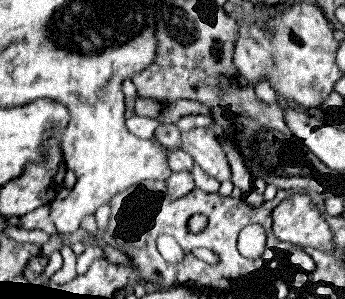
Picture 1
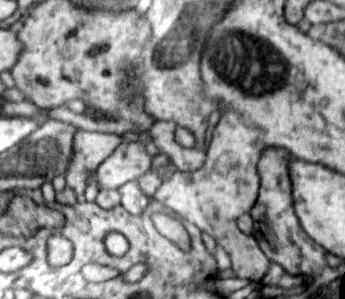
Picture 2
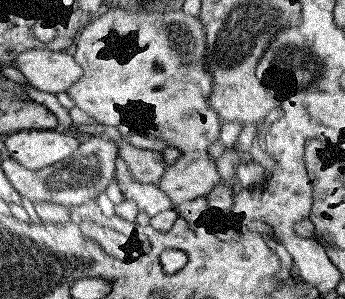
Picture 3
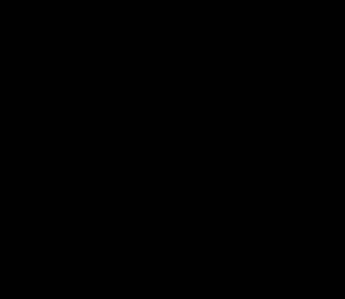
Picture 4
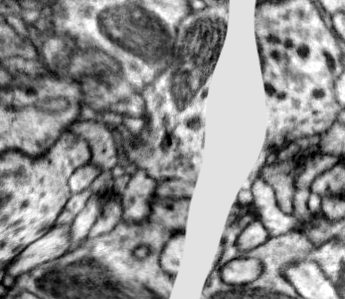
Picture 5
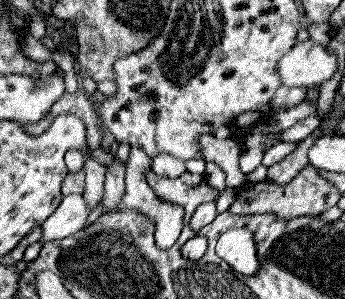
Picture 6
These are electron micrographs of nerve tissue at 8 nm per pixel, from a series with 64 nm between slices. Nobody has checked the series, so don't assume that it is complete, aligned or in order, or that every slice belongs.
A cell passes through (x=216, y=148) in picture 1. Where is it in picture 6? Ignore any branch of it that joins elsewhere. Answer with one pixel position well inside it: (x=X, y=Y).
(x=188, y=82)

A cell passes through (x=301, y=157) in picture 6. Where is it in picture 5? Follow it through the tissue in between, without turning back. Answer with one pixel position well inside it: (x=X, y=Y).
(x=335, y=209)

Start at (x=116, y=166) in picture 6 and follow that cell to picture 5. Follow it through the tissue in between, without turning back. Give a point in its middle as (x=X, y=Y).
(x=110, y=217)

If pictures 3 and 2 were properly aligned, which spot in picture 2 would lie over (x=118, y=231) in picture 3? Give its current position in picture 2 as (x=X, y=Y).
(x=60, y=207)

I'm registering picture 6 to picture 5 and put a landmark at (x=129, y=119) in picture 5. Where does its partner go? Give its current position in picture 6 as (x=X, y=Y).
(x=111, y=92)

